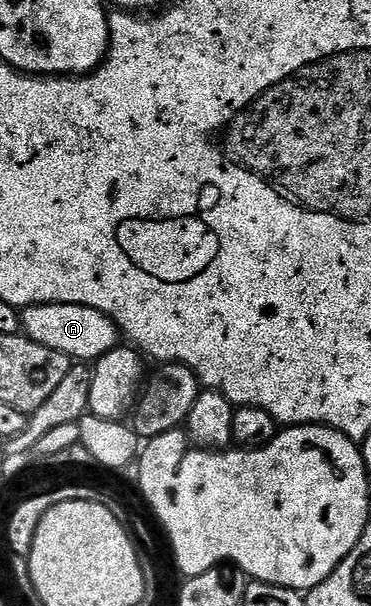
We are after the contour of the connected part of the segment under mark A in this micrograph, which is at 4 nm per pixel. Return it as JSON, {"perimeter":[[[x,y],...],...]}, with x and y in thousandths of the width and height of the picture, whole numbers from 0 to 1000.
{"perimeter":[[[100,500],[89,507],[65,507],[57,513],[57,546],[75,559],[100,563],[100,569],[154,576],[154,583],[175,583],[183,592],[224,602],[253,601],[256,594],[283,589],[283,583],[326,566],[318,536],[283,515],[240,503]]]}

